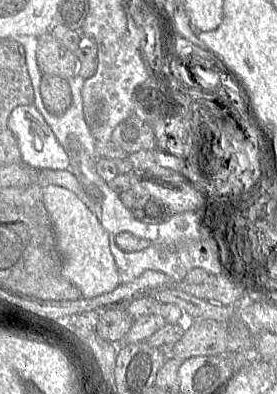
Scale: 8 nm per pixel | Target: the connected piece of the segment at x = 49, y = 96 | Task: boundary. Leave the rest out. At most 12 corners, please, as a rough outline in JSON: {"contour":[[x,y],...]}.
{"contour":[[43,73],[40,93],[52,115],[63,115],[72,103],[69,82]]}

